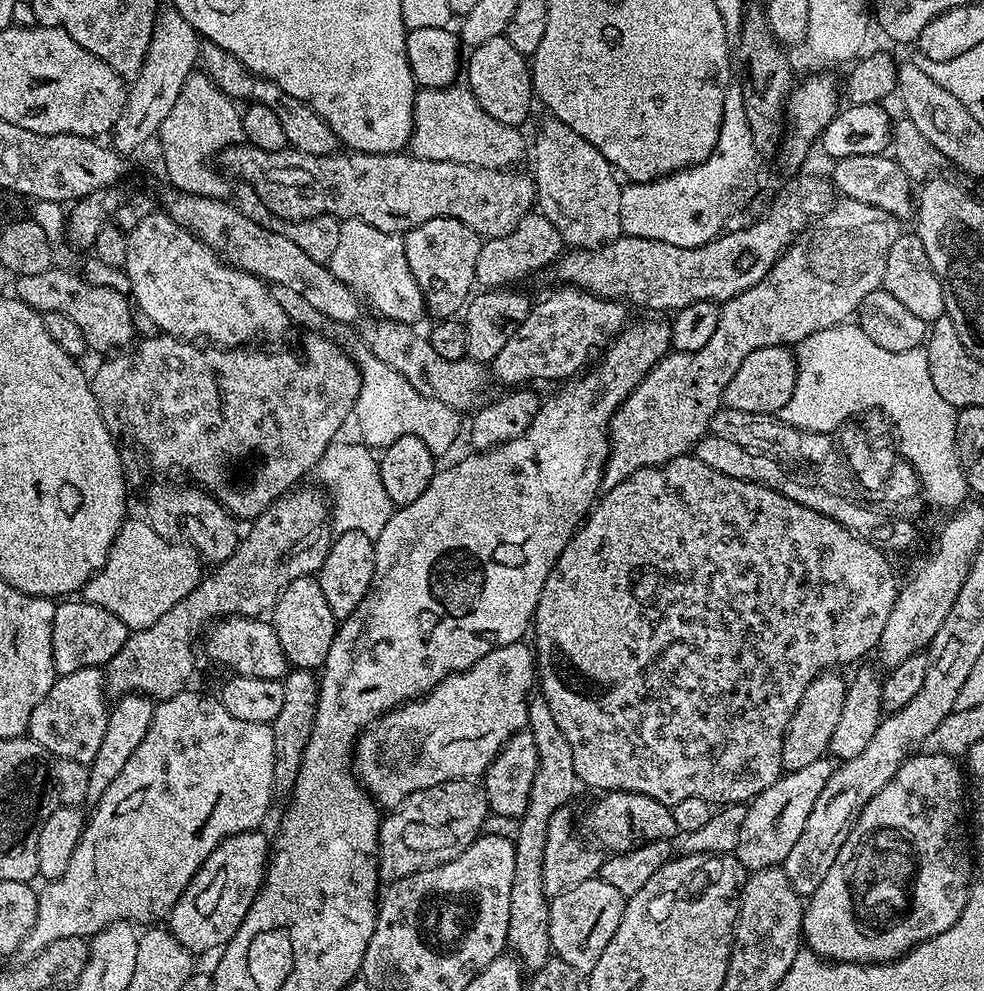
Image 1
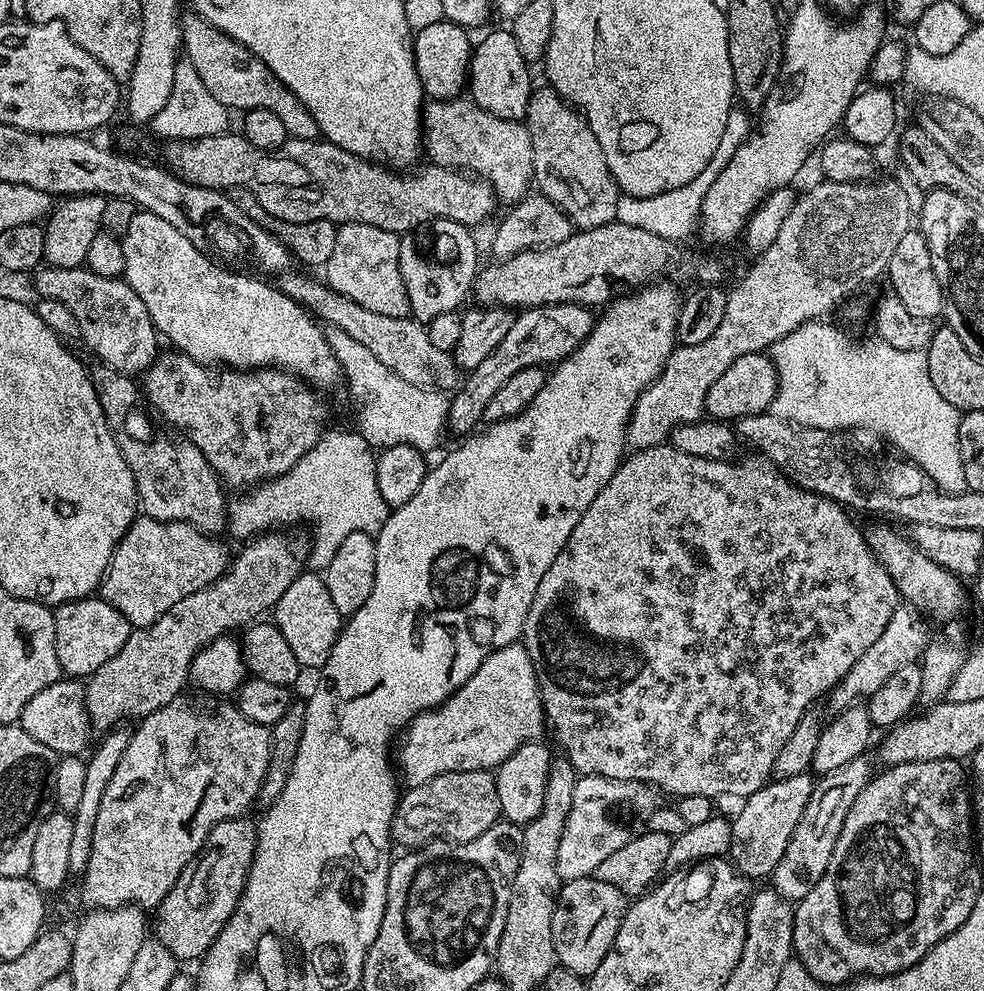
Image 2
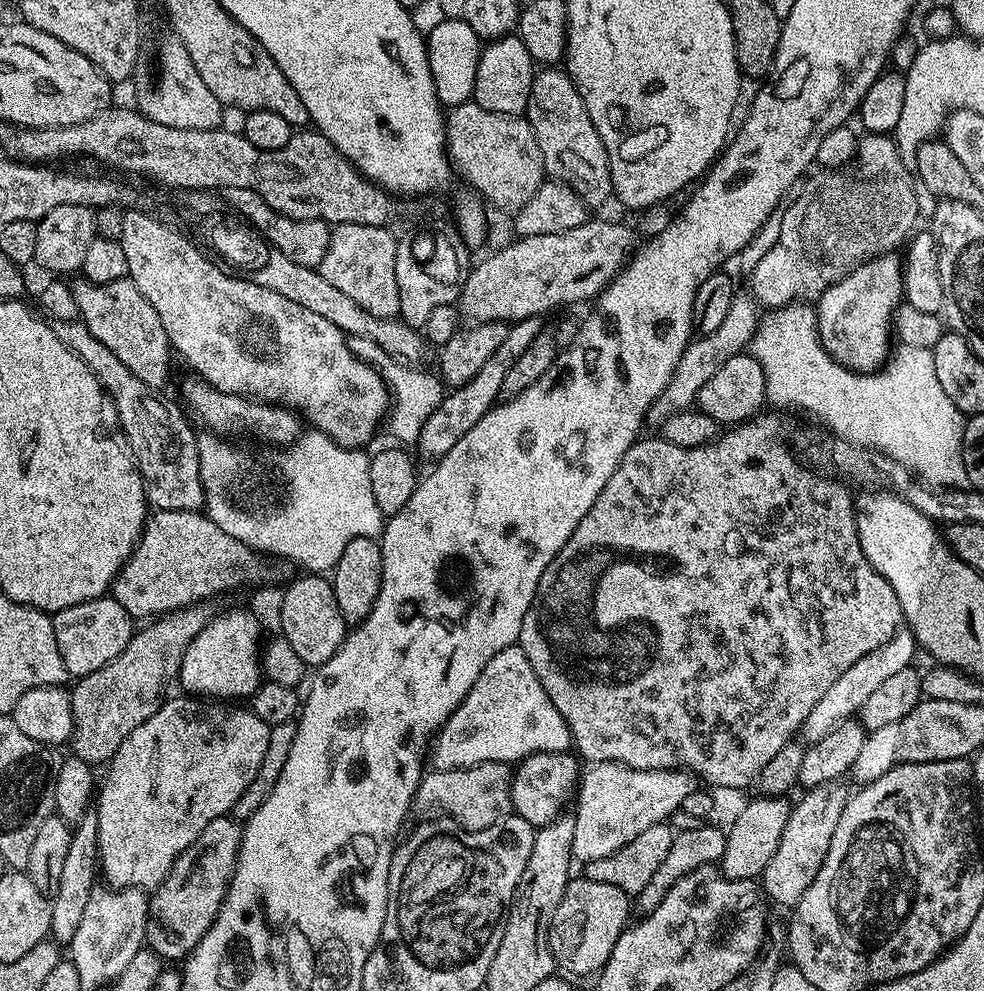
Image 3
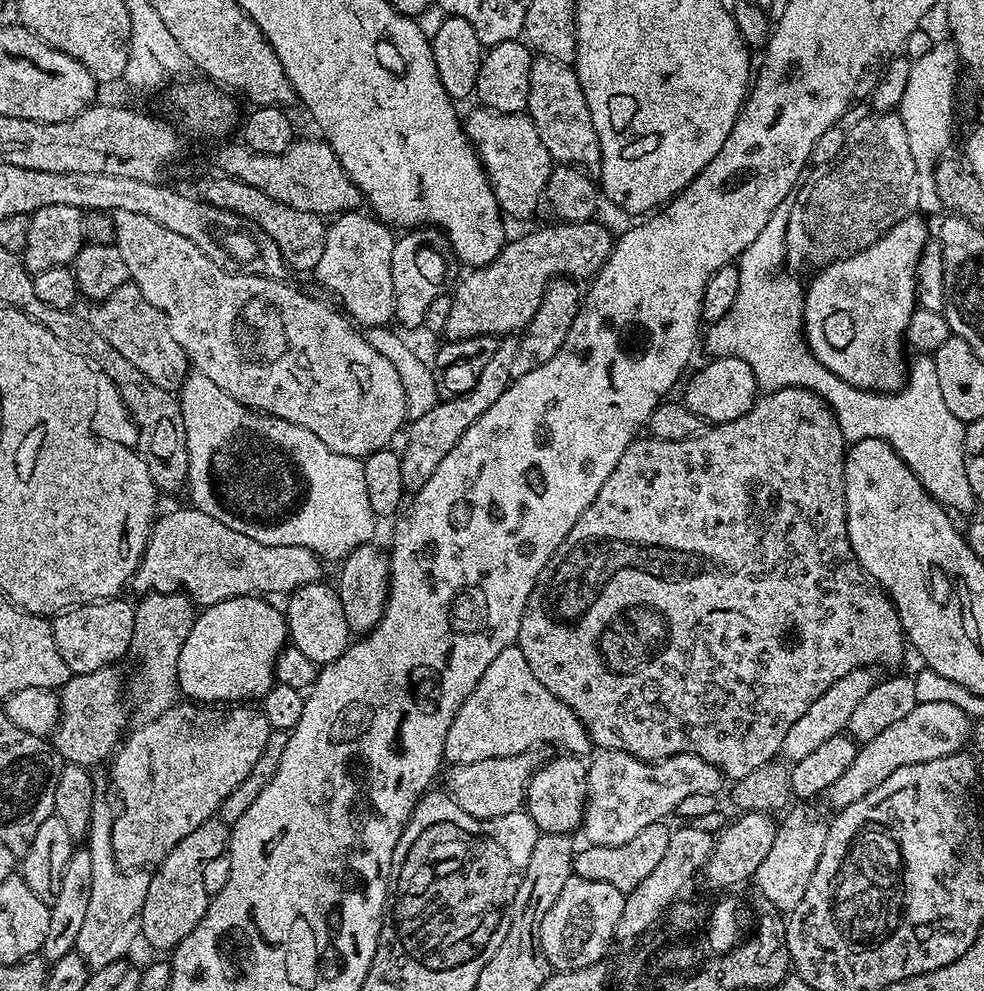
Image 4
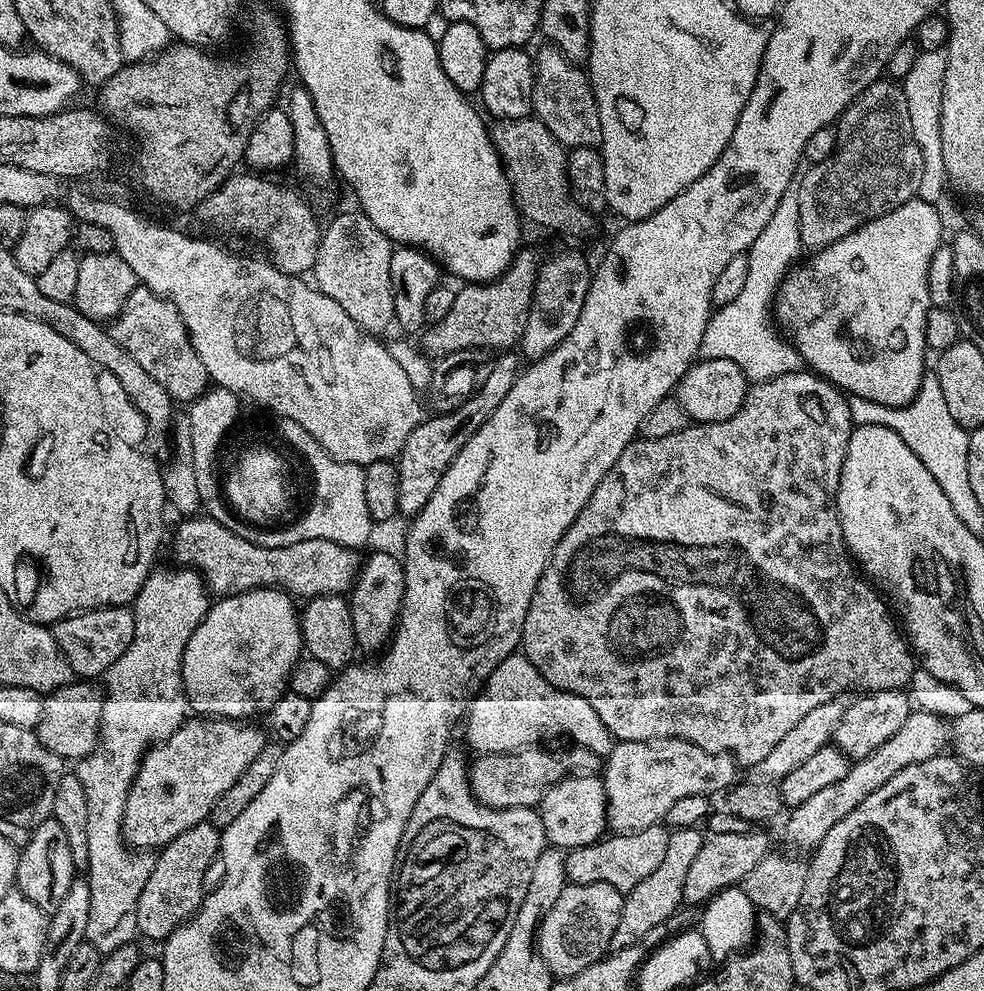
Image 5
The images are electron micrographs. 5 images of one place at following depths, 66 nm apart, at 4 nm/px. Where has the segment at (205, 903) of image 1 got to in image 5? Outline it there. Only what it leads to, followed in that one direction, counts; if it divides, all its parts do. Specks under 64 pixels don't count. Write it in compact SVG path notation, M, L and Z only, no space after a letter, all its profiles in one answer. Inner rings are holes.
M205 822L198 826L190 826L190 830L182 830L178 838L174 838L166 847L155 853L150 870L150 878L146 878L146 886L142 886L142 894L138 898L138 926L137 933L148 940L163 942L167 940L171 932L179 924L184 924L200 908L206 895L204 888L204 875L208 867L217 863L220 854L221 829L216 828L211 822Z

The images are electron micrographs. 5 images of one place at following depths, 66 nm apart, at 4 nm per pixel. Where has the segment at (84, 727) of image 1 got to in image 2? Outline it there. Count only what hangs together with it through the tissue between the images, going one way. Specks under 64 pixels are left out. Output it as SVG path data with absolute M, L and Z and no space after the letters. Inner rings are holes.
M61 678L46 686L46 690L38 690L38 694L26 702L18 723L30 738L42 742L42 746L50 746L57 757L80 756L83 748L89 747L88 739L94 736L84 701L84 684L76 678Z

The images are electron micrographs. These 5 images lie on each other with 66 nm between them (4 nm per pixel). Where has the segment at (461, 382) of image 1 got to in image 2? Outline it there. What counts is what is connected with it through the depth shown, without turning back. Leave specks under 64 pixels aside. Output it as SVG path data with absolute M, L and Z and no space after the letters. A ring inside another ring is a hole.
M288 272L279 277L280 291L303 306L305 311L312 313L319 321L345 330L350 338L357 339L366 350L370 350L383 365L394 370L404 381L418 385L419 388L444 392L453 391L459 385L460 369L456 365L455 357L431 345L427 327L420 321L410 316L395 318L375 313L374 310L360 306L353 299L338 294L321 279L294 273Z

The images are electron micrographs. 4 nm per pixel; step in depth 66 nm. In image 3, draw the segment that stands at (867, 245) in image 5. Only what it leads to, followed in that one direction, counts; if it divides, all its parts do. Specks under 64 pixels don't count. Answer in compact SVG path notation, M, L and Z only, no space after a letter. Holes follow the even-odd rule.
M889 254L887 256L875 256L872 260L867 260L862 266L858 266L854 271L850 273L846 278L842 278L834 286L830 286L826 289L822 295L820 295L818 303L815 305L816 309L816 328L820 332L820 341L822 346L837 360L842 366L846 366L851 372L878 372L888 362L890 355L890 347L888 343L893 343L894 340L894 313L897 308L900 307L904 300L904 265L901 257L896 254Z

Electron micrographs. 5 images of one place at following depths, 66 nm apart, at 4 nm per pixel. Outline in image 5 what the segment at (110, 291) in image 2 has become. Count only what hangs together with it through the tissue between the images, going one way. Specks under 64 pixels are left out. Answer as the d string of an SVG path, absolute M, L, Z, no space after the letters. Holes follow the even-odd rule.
M138 286L132 291L130 298L126 298L115 320L111 321L110 331L114 342L118 342L118 346L122 346L122 350L126 350L130 358L134 358L134 362L139 362L142 370L146 370L146 374L150 374L150 378L154 378L154 382L158 382L158 386L162 386L162 390L166 390L173 401L191 402L208 391L210 381L206 366L202 366L202 358L198 358L178 310L166 298L154 294L149 288Z

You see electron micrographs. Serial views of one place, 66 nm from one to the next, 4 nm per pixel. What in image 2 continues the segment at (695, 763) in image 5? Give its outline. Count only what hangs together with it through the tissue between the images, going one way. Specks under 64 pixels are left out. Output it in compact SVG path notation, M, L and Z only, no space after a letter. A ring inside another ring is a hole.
M580 776L574 786L574 794L570 798L570 814L568 825L562 830L562 838L558 846L556 869L561 881L581 880L583 876L592 876L597 866L614 850L626 846L630 839L627 832L608 811L619 804L636 804L646 792L645 785L633 780L615 780L601 776Z

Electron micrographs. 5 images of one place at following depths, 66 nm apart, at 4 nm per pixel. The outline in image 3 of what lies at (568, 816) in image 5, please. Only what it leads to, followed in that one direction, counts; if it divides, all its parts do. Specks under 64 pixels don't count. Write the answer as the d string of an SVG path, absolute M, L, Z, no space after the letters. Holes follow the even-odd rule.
M571 751L536 752L519 761L512 773L512 812L530 822L535 829L561 815L567 804L569 807L582 775L582 768L576 765L575 759L577 757Z

